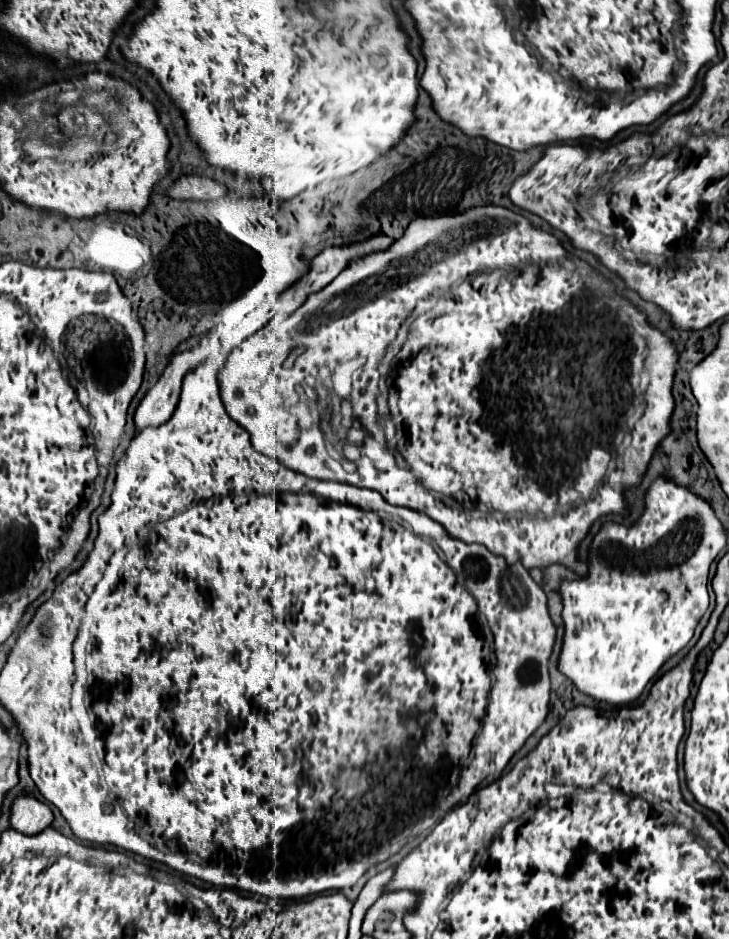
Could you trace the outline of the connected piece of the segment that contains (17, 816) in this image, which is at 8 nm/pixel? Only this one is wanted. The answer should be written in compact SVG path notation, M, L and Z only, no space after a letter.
M18 796L10 808L10 826L22 834L38 834L52 824L54 816L48 804L30 798Z

